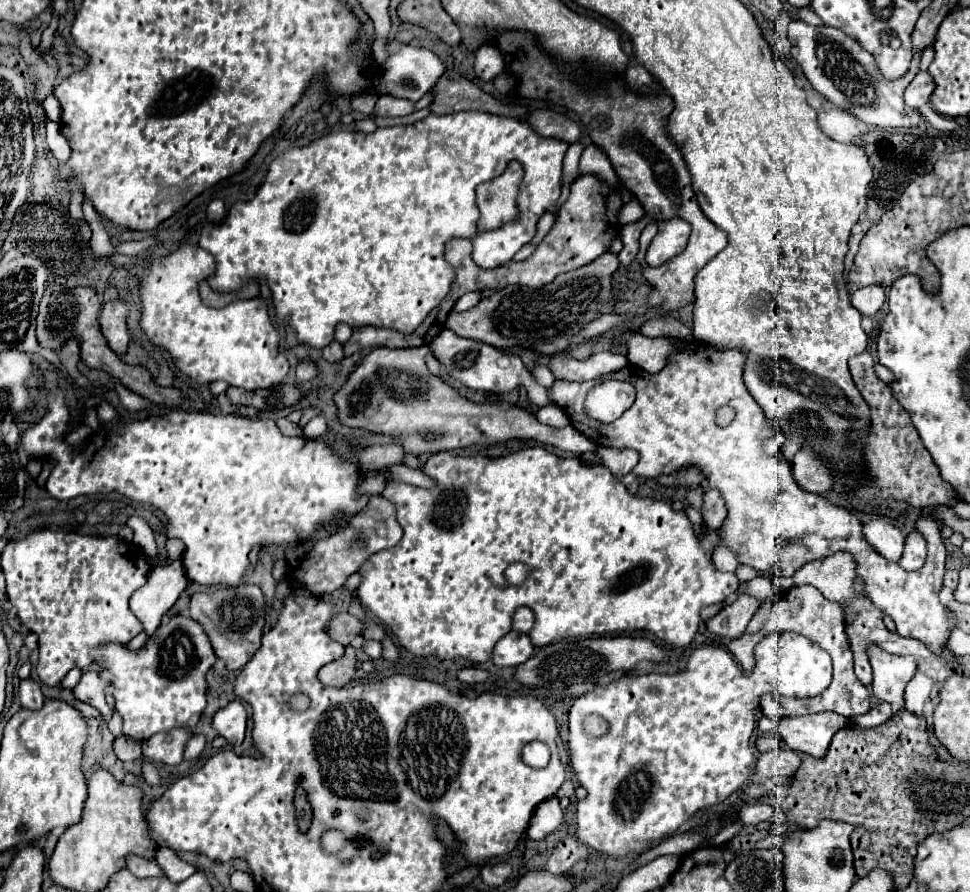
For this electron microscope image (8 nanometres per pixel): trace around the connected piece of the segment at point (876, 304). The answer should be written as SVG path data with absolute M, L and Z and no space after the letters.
M866 286L866 288L858 288L852 292L850 302L854 308L860 310L862 316L874 316L882 304L886 300L886 292L882 286Z

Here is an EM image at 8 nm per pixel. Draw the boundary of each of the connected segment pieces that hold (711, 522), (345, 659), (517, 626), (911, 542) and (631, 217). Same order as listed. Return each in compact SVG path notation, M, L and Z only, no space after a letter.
M708 490L702 504L702 522L710 530L718 530L726 518L726 504L718 490Z
M346 646L346 652L342 654L342 658L328 662L320 672L318 672L318 680L326 686L334 686L334 688L342 688L346 686L356 670L356 650L352 646Z
M518 608L514 612L514 618L512 618L512 630L518 630L518 632L530 632L530 628L534 626L534 614L530 608Z
M914 530L908 534L906 548L904 548L904 554L898 564L904 570L918 570L924 566L924 562L926 562L926 540Z
M632 200L630 204L622 206L622 212L618 216L620 216L620 220L618 220L620 224L630 224L630 222L640 220L644 216L644 210L642 210L642 206L640 206L638 200Z

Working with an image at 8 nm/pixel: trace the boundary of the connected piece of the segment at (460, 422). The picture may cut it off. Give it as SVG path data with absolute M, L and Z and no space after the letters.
M428 346L400 350L374 348L334 394L338 420L352 428L364 428L374 434L396 438L406 452L416 456L466 448L472 444L494 444L510 438L538 440L574 454L598 450L598 444L590 442L590 438L574 430L574 426L550 428L540 424L526 408L508 402L476 404L468 400L452 384L434 376L426 368L426 352Z

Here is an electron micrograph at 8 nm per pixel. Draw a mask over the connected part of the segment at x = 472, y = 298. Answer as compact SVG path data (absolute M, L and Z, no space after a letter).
M470 292L470 294L464 294L458 302L456 302L456 306L454 306L454 310L456 312L462 312L462 310L468 310L468 308L472 308L474 304L478 304L478 300L482 298L482 294L478 294L478 292Z

